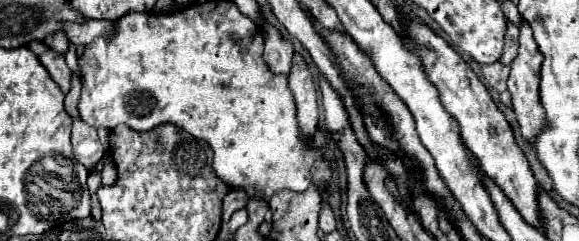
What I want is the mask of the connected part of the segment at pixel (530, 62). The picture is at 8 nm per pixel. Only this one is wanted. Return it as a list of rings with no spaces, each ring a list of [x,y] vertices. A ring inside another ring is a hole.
[[[522,20],[522,24],[520,24],[518,28],[520,28],[520,36],[518,36],[520,46],[518,46],[518,56],[516,56],[514,62],[510,64],[508,92],[510,92],[510,96],[512,96],[512,106],[514,106],[518,124],[520,124],[520,128],[522,128],[522,136],[530,142],[532,136],[538,132],[538,128],[542,128],[542,122],[544,122],[544,110],[542,110],[542,106],[538,104],[538,70],[540,70],[540,64],[542,64],[542,54],[540,54],[536,42],[534,42],[530,24]]]

